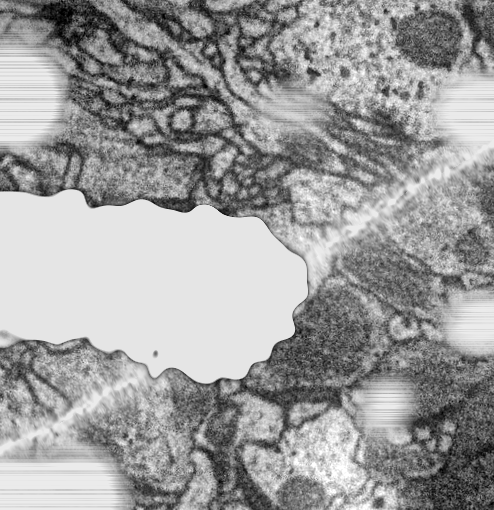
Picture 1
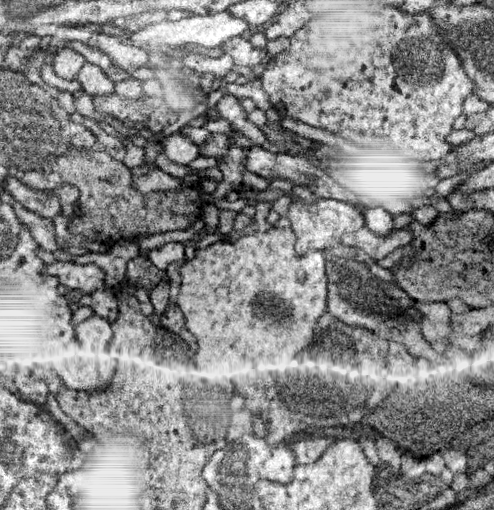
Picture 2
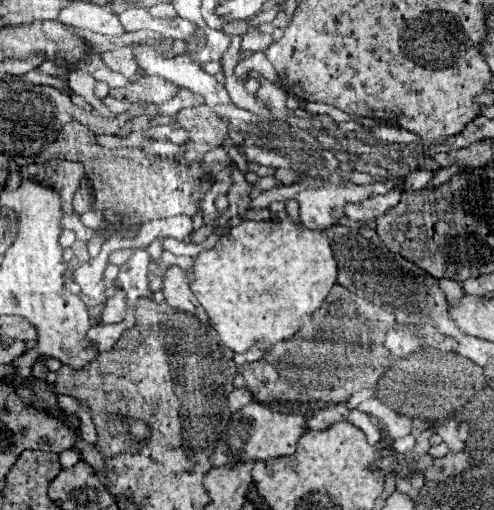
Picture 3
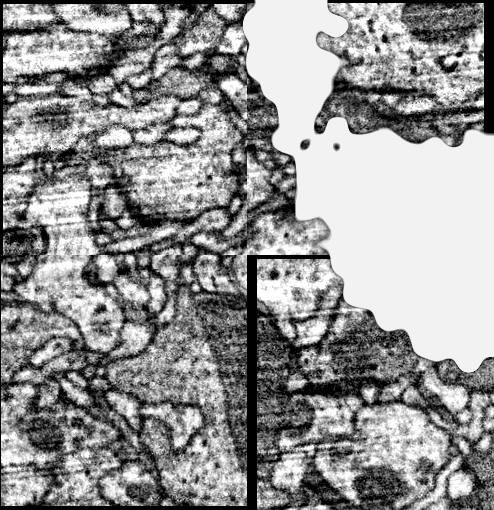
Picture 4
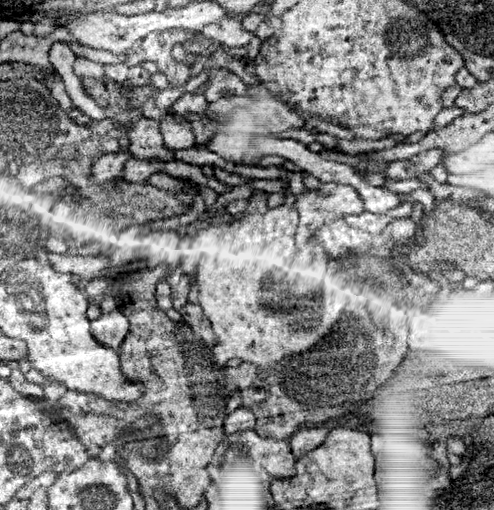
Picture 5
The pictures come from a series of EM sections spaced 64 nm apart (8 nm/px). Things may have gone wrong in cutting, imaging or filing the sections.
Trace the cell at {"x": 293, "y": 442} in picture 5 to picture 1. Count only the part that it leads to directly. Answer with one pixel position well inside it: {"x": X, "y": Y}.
{"x": 305, "y": 409}

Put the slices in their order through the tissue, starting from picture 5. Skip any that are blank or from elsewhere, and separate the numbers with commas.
5, 2, 1, 3, 4

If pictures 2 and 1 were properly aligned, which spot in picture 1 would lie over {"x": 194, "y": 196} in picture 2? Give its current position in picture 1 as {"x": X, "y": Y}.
{"x": 194, "y": 166}

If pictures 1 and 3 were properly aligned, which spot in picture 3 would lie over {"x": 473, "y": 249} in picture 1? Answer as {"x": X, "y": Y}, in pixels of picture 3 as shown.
{"x": 472, "y": 254}

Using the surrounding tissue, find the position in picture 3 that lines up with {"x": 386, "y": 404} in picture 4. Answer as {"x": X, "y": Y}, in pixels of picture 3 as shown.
{"x": 330, "y": 423}

